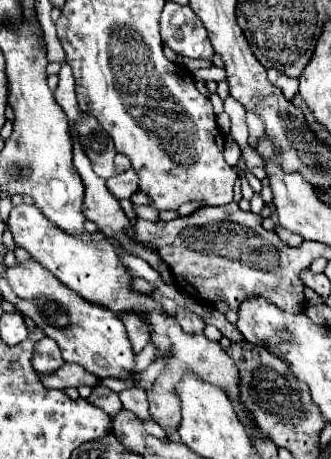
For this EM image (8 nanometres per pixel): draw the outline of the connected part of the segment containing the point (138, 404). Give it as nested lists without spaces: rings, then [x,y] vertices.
[[[131,387],[131,389],[121,391],[119,397],[121,397],[123,407],[131,409],[131,411],[141,419],[141,421],[151,419],[151,417],[149,417],[149,409],[147,409],[147,397],[145,397],[145,391],[143,391],[143,389]]]

